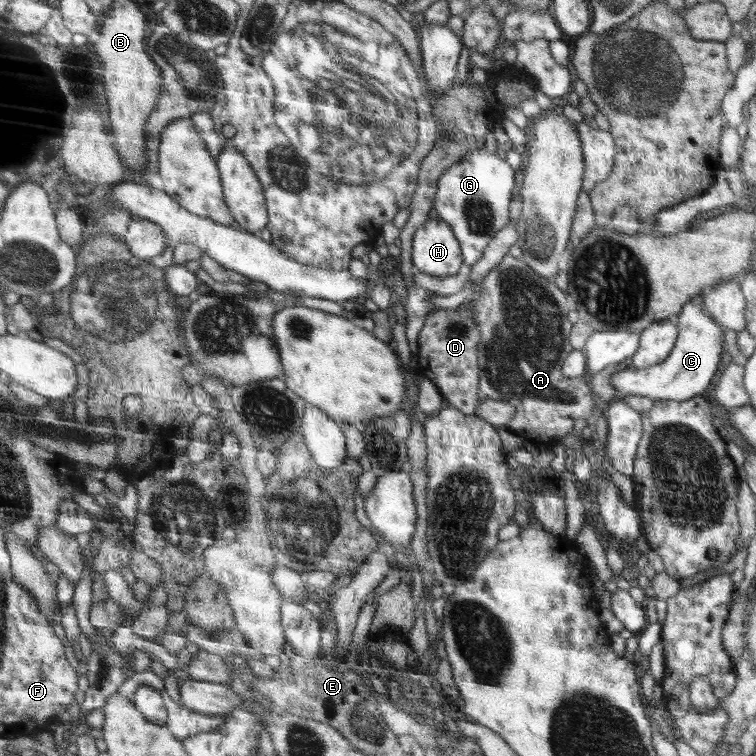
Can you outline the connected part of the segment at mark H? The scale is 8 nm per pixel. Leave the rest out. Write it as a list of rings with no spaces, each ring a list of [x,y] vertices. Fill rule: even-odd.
[[[427,219],[413,236],[412,260],[421,273],[435,277],[456,275],[462,266],[460,245],[444,219]]]

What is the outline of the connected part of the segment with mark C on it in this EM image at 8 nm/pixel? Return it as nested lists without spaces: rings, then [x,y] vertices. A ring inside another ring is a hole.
[[[704,292],[691,302],[687,302],[683,310],[675,317],[676,323],[680,326],[680,334],[668,358],[643,369],[628,366],[610,376],[610,384],[615,388],[618,396],[637,394],[638,396],[649,396],[655,401],[684,401],[704,392],[704,388],[712,382],[718,370],[724,340],[722,340],[723,326],[705,311],[703,296]]]

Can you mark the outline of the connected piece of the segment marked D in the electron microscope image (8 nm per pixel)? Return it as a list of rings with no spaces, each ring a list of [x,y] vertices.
[[[476,290],[472,298],[456,309],[429,312],[420,330],[418,341],[417,376],[425,376],[433,381],[444,397],[445,406],[461,409],[463,413],[474,415],[481,404],[479,392],[480,369],[477,363],[477,346],[481,334],[473,319],[473,302],[479,299],[481,292]]]

